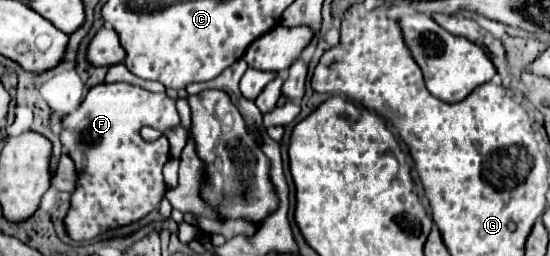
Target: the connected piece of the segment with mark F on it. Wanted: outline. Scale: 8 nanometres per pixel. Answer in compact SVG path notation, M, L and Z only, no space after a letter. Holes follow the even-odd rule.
M103 82L87 92L81 106L63 120L61 132L61 142L69 148L79 172L79 184L65 216L73 240L91 240L107 228L141 220L159 206L165 192L161 168L169 160L165 132L179 126L179 122L175 100L165 92L147 92L125 82ZM143 126L157 128L161 138L145 142L139 136Z

